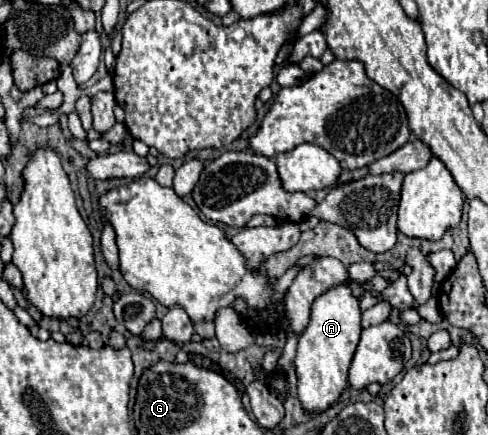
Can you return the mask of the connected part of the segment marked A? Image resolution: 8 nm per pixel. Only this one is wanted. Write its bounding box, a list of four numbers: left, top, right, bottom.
[296,283,360,411]

